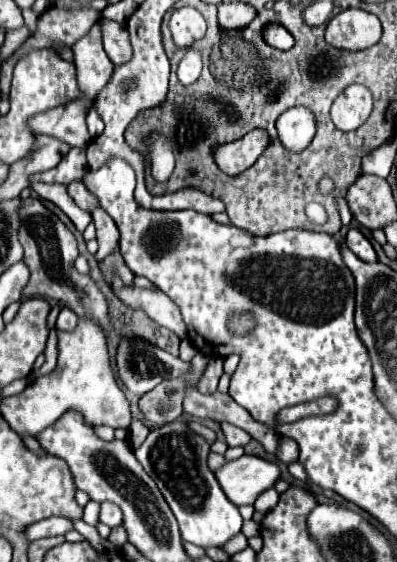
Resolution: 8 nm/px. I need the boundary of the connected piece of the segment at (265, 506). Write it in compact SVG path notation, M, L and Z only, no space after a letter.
M269 488L269 490L265 490L265 492L261 492L259 496L257 496L257 500L255 500L255 510L257 512L261 512L261 514L267 514L269 510L271 510L271 506L275 506L277 504L277 500L279 500L279 494L277 494L277 490L275 488Z

